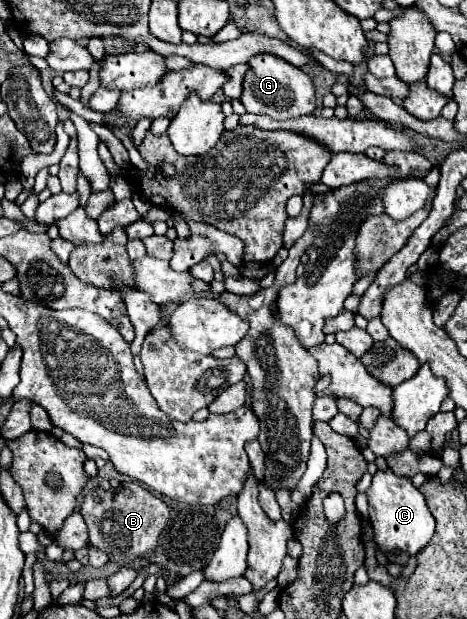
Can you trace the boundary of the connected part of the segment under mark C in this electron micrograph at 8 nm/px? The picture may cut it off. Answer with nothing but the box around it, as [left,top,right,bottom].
[365,468,435,554]

